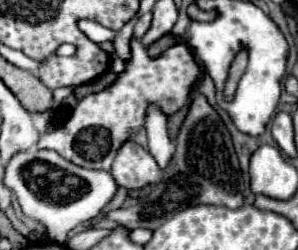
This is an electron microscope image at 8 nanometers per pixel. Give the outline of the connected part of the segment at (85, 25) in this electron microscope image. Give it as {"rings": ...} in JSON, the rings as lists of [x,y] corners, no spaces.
{"rings":[[[79,20],[77,22],[77,26],[79,26],[79,30],[87,36],[87,38],[105,38],[105,40],[115,40],[115,36],[117,36],[117,32],[115,30],[109,30],[109,28],[103,28],[101,24],[97,24],[97,22],[93,22],[93,20]]]}

